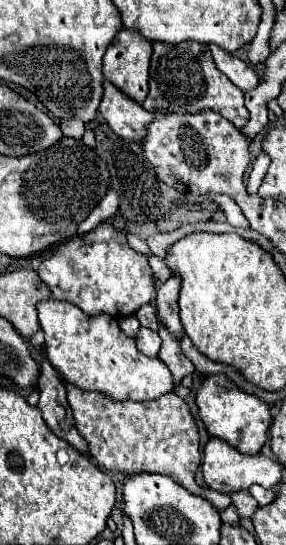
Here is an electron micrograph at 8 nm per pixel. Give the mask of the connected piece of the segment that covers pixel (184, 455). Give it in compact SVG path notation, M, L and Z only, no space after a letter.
M67 385L67 399L73 409L75 427L89 445L91 457L107 471L121 475L137 473L161 473L175 479L187 491L212 503L219 511L231 504L230 495L212 489L204 489L195 483L195 471L199 469L199 431L191 415L189 405L173 391L153 401L109 401L103 395L87 393Z

